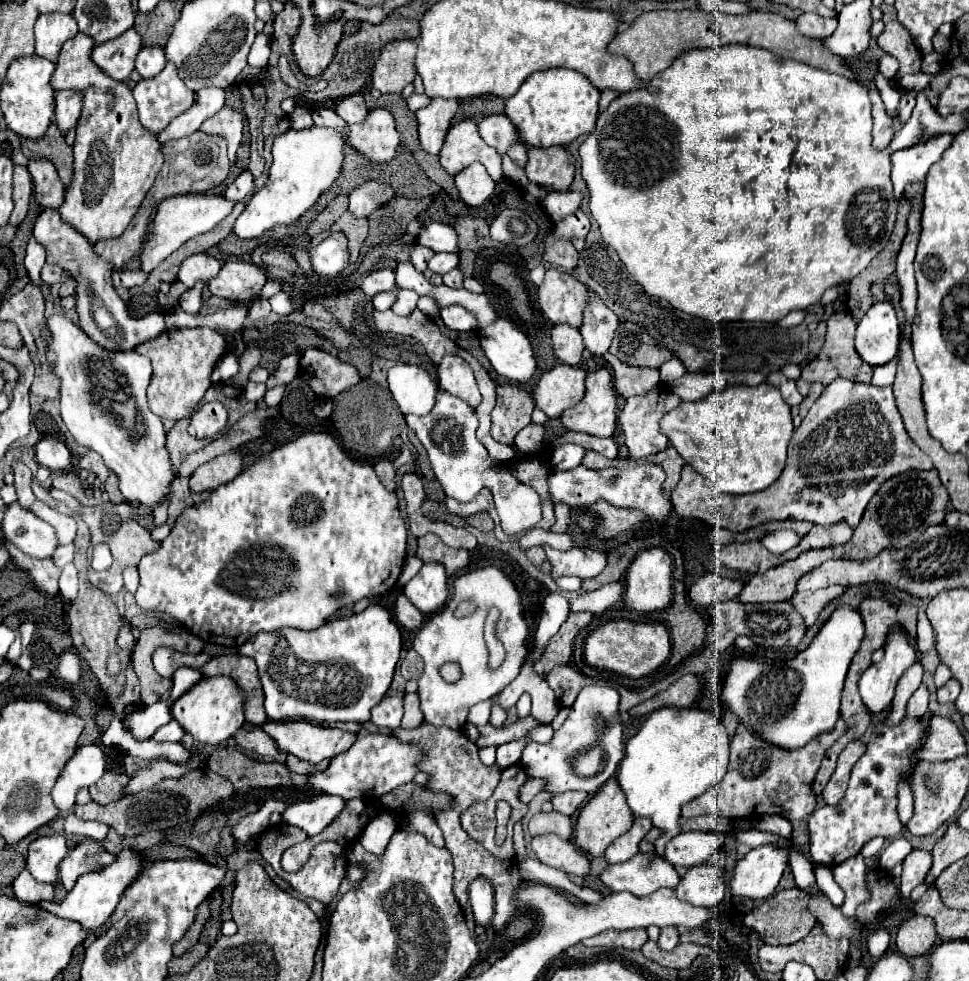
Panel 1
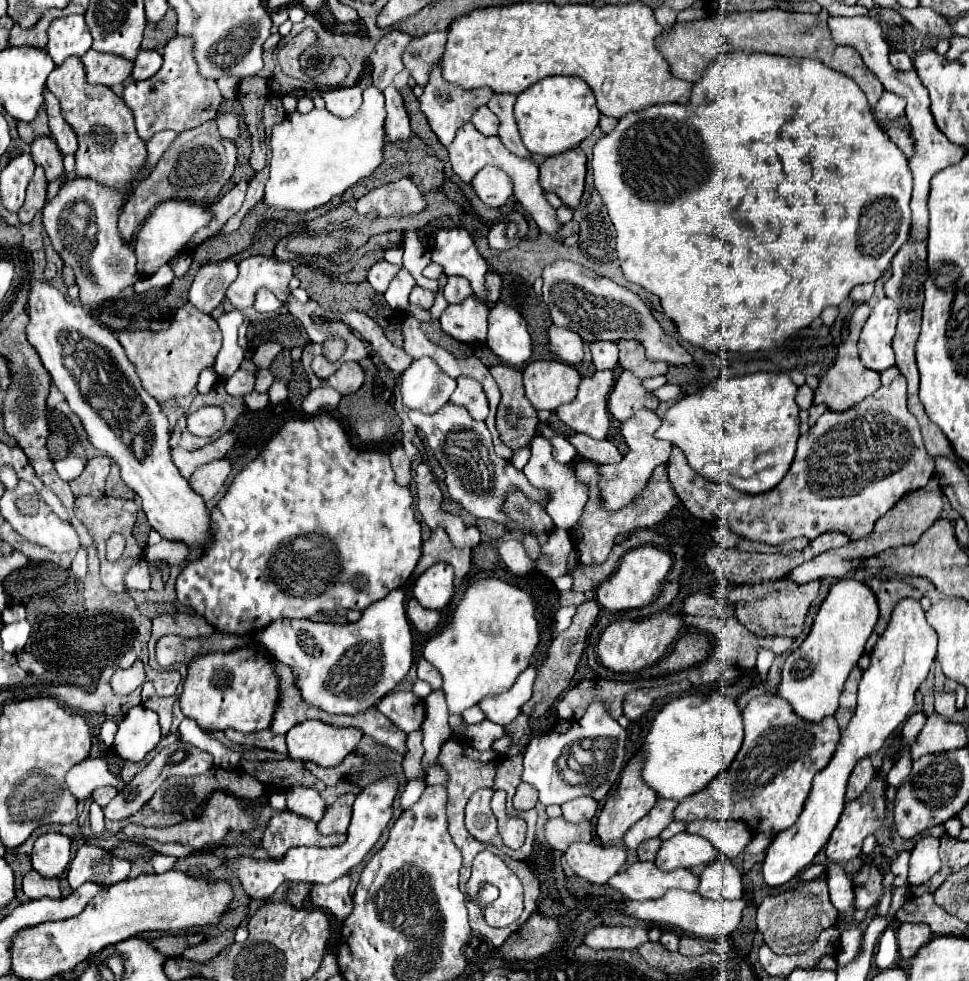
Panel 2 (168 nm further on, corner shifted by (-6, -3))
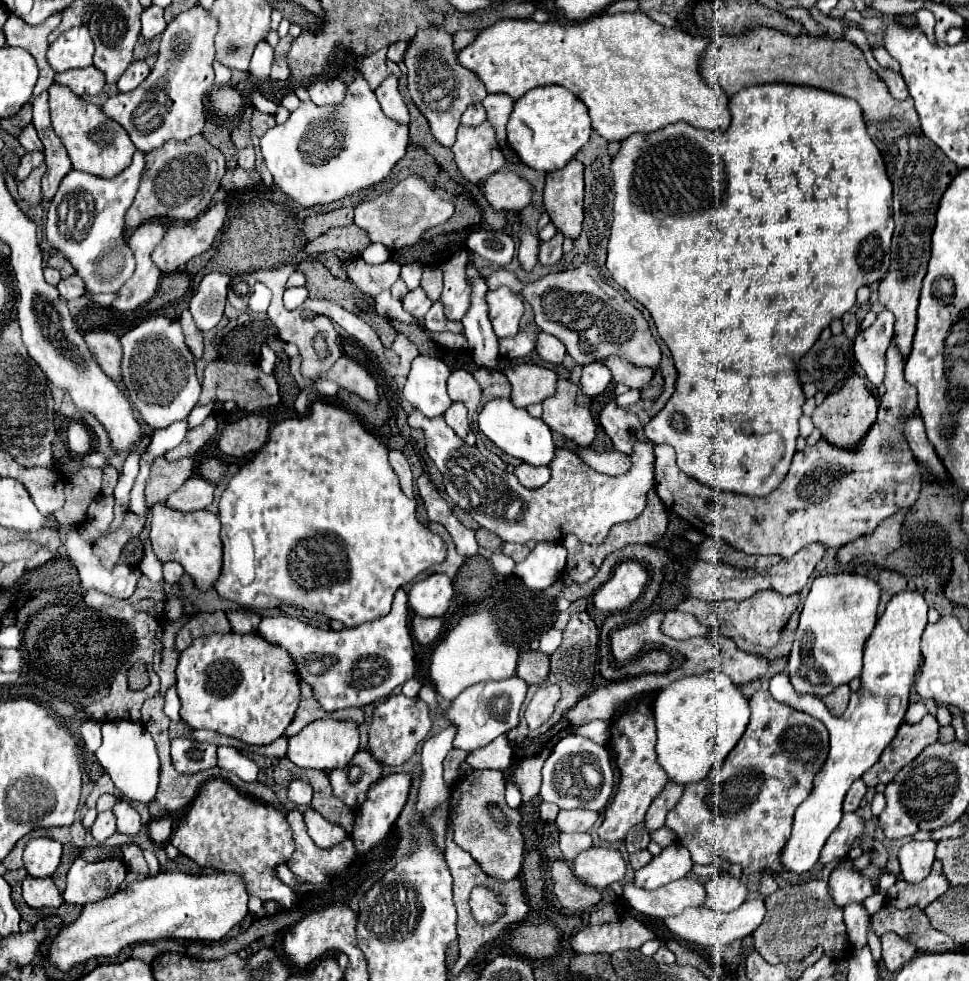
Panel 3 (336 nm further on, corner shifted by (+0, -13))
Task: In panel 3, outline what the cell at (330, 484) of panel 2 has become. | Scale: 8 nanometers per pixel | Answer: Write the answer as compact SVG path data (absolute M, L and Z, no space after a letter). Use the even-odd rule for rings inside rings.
M317 401L313 405L311 413L305 417L285 419L285 421L277 423L269 431L269 437L267 437L265 445L259 449L259 453L255 455L255 459L239 469L239 473L229 481L227 489L221 495L219 519L223 525L221 539L223 539L223 547L225 547L223 549L225 561L223 561L221 575L217 580L219 595L235 601L247 609L263 609L267 605L277 607L279 603L295 605L295 607L301 607L301 609L307 609L313 613L323 613L329 619L337 619L341 623L345 623L345 627L353 627L353 625L361 625L365 621L385 617L391 609L393 595L399 587L413 581L427 567L447 559L447 543L441 539L441 535L433 533L427 525L423 525L417 519L417 503L415 503L415 499L405 497L405 493L401 491L397 473L389 465L387 453L389 453L389 449L375 435L371 435L359 423L359 419L355 415L351 415L343 407L327 403L327 401Z

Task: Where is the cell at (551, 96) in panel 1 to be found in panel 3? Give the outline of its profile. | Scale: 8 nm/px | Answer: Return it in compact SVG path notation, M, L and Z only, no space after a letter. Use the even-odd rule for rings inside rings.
M549 85L535 87L515 101L507 123L507 141L519 159L537 171L555 171L575 157L575 153L589 141L591 119L587 107L565 87Z

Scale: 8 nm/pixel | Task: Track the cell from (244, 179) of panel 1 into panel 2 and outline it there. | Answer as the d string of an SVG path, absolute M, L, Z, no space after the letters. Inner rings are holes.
M239 181L223 199L219 199L219 201L215 201L213 205L211 205L211 209L213 209L213 217L215 219L211 219L211 223L207 225L207 227L203 227L193 239L191 239L191 243L189 243L189 247L191 245L195 245L195 243L201 243L201 241L205 241L207 237L211 237L211 235L215 235L239 209L241 209L241 205L243 205L243 201L245 201L245 193L247 193L247 187L249 187L249 183L247 181Z

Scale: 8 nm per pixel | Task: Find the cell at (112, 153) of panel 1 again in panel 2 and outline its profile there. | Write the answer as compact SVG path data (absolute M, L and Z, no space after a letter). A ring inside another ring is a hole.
M69 57L63 65L55 67L47 79L47 89L59 99L63 117L77 133L77 175L95 179L97 183L107 185L123 195L131 193L135 179L145 169L147 147L135 131L135 119L129 107L123 103L123 97L115 95L107 85L87 83L79 57Z

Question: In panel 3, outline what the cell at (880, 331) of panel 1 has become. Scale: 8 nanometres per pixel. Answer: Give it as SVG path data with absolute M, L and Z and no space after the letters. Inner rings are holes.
M887 309L881 311L877 321L855 337L855 359L865 369L867 379L877 387L885 375L885 351L893 339L895 317Z

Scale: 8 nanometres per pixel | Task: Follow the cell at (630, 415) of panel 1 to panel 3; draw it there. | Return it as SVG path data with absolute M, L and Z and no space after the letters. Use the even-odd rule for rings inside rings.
M411 409L411 413L407 415L407 423L409 423L409 427L413 427L413 429L417 429L417 427L421 427L421 429L423 429L423 433L425 433L425 441L427 441L427 453L429 453L429 457L435 461L437 469L441 471L441 475L443 475L443 479L445 479L445 491L447 491L447 495L451 497L451 501L453 501L455 505L459 505L461 509L469 511L469 513L473 515L473 519L475 519L481 527L485 527L485 529L489 529L491 533L499 535L503 541L511 541L511 543L527 543L529 539L533 539L533 541L555 541L555 543L559 543L559 541L563 541L563 539L565 539L565 535L575 535L581 543L601 545L601 543L605 541L605 537L609 535L609 529L611 529L615 523L619 523L619 521L631 521L631 519L635 519L635 517L637 517L637 513L641 513L641 511L645 509L645 497L647 497L647 491L655 485L655 479L653 479L653 459L655 459L655 457L653 457L653 445L651 445L651 443L645 443L645 441L637 441L635 453L631 455L633 467L631 467L631 471L629 471L629 473L625 473L625 475L621 475L621 477L611 477L611 475L599 473L588 465L585 465L585 463L583 463L575 453L571 453L571 451L567 451L567 449L557 449L557 453L555 453L553 461L549 463L551 479L549 479L543 487L539 487L539 489L527 489L527 487L521 487L521 483L517 481L517 477L515 477L515 475L511 475L511 473L507 473L507 471L500 471L493 463L489 463L489 461L487 461L487 457L483 457L483 455L479 453L479 449L477 449L477 447L469 447L469 445L465 445L465 441L461 441L461 437L457 437L457 435L453 433L453 429L445 423L445 419L443 419L443 417L433 417L433 419L429 419L429 417L425 417L419 409ZM489 471L499 477L503 476L503 481L501 481L501 483L503 483L503 489L501 489L501 491L497 491L497 489L489 489L489 485L487 485L487 483L489 483L489 475L487 475Z

